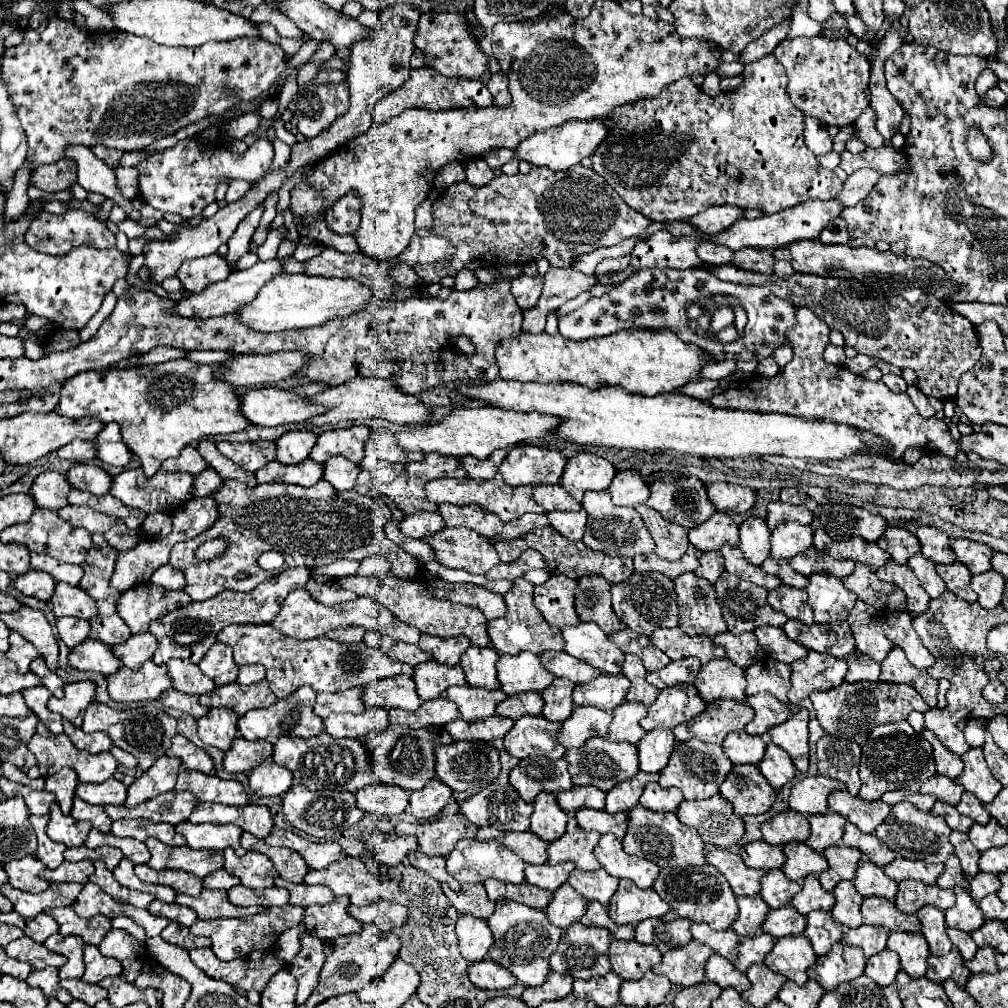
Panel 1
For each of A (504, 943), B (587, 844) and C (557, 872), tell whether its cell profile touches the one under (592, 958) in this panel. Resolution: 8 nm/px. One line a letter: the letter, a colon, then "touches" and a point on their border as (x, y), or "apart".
A: touches (555, 950)
B: apart
C: apart

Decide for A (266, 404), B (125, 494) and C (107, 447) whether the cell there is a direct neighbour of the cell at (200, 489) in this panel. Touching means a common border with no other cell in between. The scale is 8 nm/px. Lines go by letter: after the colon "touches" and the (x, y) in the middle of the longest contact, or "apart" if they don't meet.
A: apart
B: touches (192, 487)
C: apart

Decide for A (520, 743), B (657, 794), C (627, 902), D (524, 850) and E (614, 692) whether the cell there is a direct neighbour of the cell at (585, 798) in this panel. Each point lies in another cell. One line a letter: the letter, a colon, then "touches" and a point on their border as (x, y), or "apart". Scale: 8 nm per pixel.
A: apart
B: apart
C: apart
D: apart
E: apart

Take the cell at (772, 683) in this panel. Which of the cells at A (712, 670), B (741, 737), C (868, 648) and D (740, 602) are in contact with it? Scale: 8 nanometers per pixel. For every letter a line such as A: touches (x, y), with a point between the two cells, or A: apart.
A: touches (746, 682)
B: apart
C: apart
D: apart

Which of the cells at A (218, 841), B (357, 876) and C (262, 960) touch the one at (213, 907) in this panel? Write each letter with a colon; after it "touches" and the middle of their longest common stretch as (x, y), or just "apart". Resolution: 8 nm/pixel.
A: apart
B: apart
C: apart

